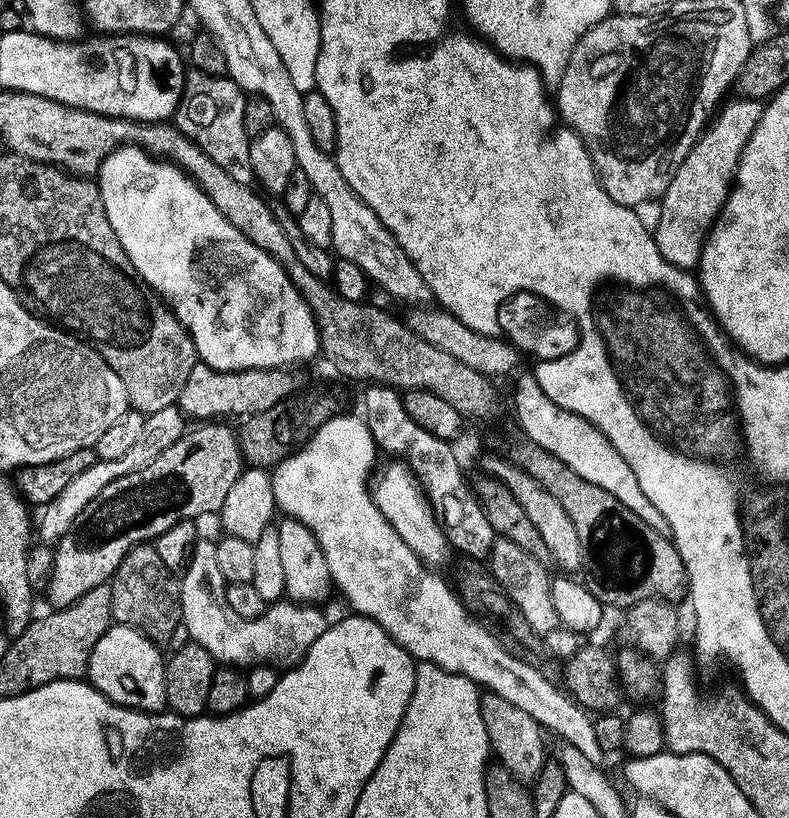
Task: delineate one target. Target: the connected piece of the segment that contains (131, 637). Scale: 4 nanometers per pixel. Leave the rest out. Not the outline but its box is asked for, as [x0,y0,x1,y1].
[87,624,168,714]

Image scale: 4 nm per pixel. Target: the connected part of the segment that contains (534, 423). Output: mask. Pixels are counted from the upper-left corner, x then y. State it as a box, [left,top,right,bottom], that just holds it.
[516,374,659,525]

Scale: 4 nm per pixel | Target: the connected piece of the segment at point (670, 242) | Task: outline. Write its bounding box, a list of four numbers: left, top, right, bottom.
[654,98,762,269]

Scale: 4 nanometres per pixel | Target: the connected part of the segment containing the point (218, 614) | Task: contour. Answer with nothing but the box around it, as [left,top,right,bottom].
[180,539,330,670]

